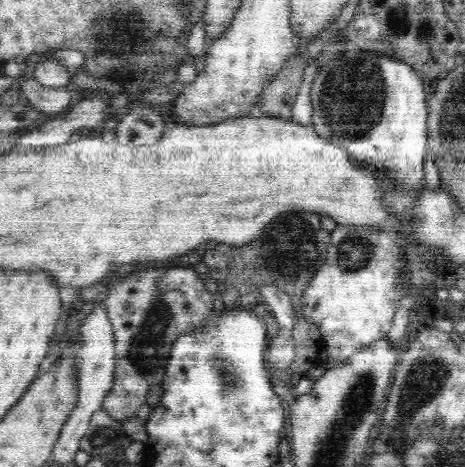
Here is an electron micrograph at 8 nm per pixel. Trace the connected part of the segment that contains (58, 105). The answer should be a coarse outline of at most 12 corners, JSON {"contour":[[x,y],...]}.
{"contour":[[32,77],[19,93],[40,112],[70,108],[72,86],[46,87]]}

